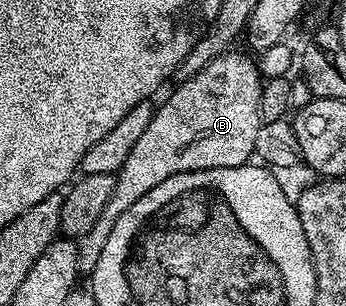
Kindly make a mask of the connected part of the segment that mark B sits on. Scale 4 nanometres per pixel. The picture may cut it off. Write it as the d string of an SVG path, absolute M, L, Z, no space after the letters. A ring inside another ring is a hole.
M238 50L224 52L223 55L207 62L199 74L180 81L177 89L162 104L156 105L151 126L135 142L127 162L115 173L117 182L103 214L99 214L95 226L87 230L77 240L79 254L79 273L82 277L92 277L95 266L99 266L99 257L103 255L103 246L115 230L115 222L147 190L159 182L167 182L175 174L198 172L212 168L238 168L250 163L255 150L255 138L261 125L259 98L263 77L257 70L254 57L244 56Z

